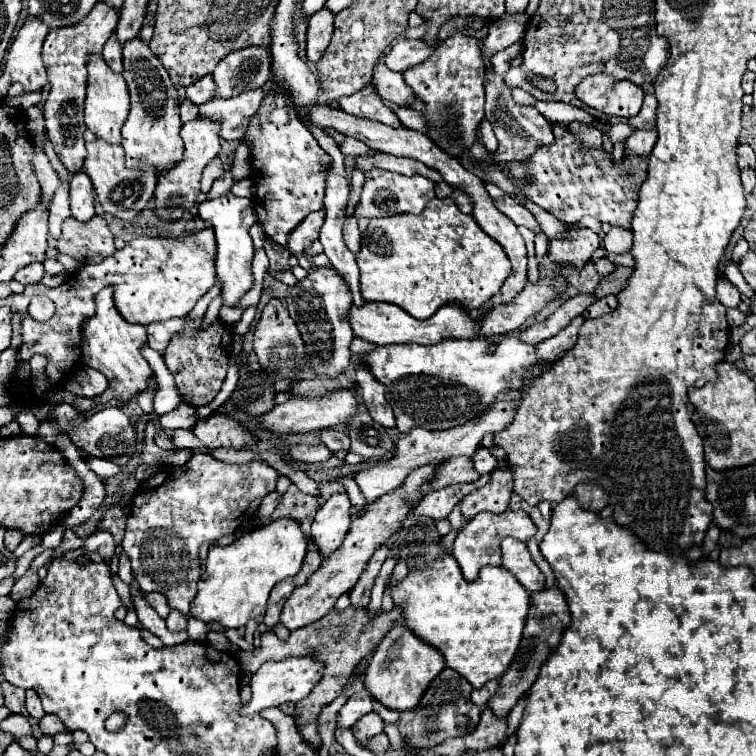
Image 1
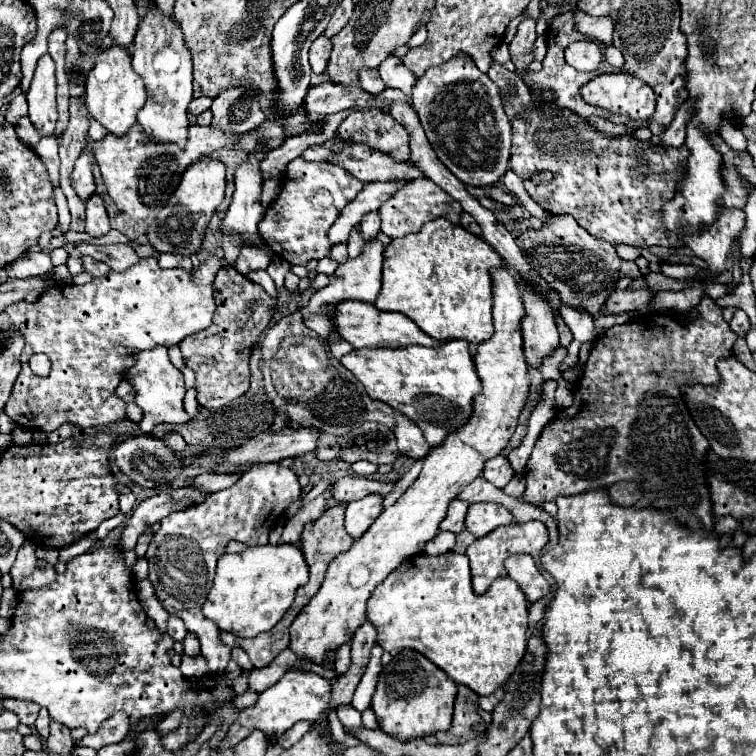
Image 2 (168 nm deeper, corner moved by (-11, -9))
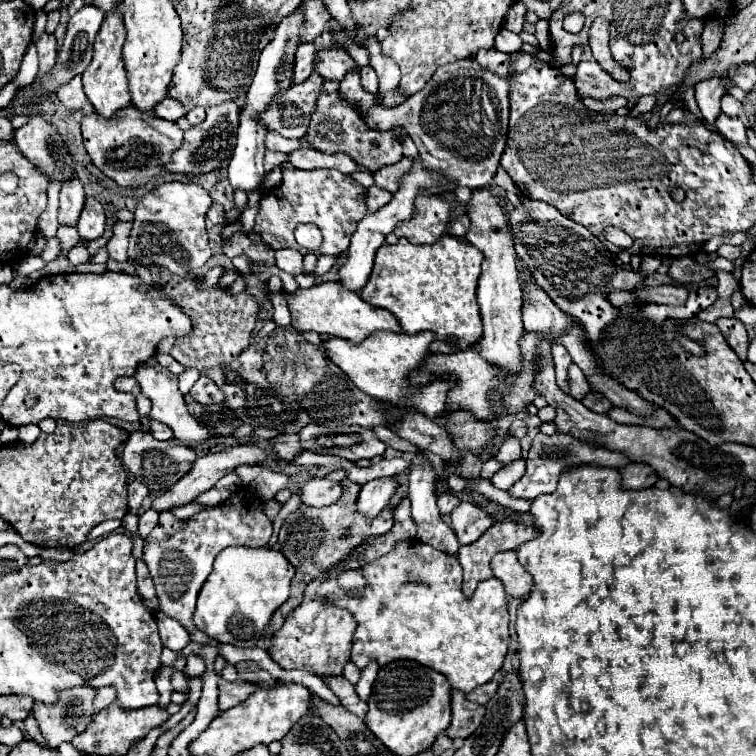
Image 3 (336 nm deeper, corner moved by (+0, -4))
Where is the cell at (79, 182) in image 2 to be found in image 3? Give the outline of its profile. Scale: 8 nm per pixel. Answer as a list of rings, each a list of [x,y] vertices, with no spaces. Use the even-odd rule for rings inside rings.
[[[77,176],[69,178],[63,182],[61,186],[61,206],[59,206],[59,222],[61,224],[71,224],[75,226],[81,208],[85,202],[85,194],[83,194],[83,186],[79,182]]]

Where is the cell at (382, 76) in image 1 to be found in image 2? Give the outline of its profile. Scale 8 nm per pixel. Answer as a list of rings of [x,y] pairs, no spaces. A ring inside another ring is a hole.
[[[362,69],[362,73],[360,73],[360,87],[366,93],[380,95],[384,91],[384,83],[382,83],[382,79],[378,75],[378,69]]]

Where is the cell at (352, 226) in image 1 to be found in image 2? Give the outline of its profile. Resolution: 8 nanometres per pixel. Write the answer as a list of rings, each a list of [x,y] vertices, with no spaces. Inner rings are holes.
[[[378,211],[366,213],[366,215],[362,217],[362,237],[364,237],[366,241],[370,241],[372,237],[378,235],[378,231],[380,231],[380,215],[378,215]]]

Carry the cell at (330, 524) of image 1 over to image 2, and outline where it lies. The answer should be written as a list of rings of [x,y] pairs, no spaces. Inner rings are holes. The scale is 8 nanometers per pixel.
[[[368,495],[362,497],[358,501],[350,501],[348,509],[346,509],[346,521],[344,527],[346,531],[358,539],[362,537],[362,533],[376,521],[376,517],[382,513],[382,497],[376,495]]]

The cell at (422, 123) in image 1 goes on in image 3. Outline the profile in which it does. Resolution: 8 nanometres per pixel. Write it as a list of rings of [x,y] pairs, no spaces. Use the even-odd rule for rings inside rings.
[[[313,72],[305,82],[293,84],[293,88],[273,100],[269,112],[261,116],[261,122],[285,138],[303,138],[317,106],[317,98],[323,92],[323,82],[323,76]]]

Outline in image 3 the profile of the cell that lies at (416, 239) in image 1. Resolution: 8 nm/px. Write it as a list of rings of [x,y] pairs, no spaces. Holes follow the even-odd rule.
[[[451,234],[441,236],[433,244],[411,244],[399,238],[397,244],[383,244],[377,250],[375,266],[369,282],[359,292],[373,306],[387,308],[397,316],[405,334],[433,332],[433,352],[465,350],[483,336],[481,314],[475,298],[477,278],[481,272],[481,252]]]

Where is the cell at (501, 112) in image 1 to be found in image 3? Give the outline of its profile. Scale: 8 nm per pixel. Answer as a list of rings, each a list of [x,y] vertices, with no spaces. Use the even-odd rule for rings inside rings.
[[[491,48],[491,50],[481,50],[481,52],[475,56],[475,60],[477,60],[483,68],[495,72],[497,76],[509,78],[509,58],[507,58],[507,54]]]

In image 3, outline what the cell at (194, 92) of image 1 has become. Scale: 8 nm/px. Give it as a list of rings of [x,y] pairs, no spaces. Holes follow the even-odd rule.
[[[165,98],[161,104],[157,104],[157,116],[165,118],[165,120],[179,120],[181,116],[187,114],[187,108],[175,100],[175,98]]]

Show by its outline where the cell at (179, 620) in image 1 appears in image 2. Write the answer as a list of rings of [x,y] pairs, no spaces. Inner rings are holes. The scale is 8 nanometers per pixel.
[[[188,633],[188,637],[184,639],[184,653],[186,653],[188,657],[198,657],[198,655],[200,655],[200,645],[198,645],[198,641],[196,641],[196,635]]]

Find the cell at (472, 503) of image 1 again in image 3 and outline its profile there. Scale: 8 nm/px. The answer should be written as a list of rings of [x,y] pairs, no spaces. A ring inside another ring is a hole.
[[[461,502],[453,512],[451,512],[451,522],[453,522],[453,530],[459,538],[461,544],[471,544],[475,542],[495,520],[491,514],[485,514],[487,510],[483,510],[477,504],[471,502]]]

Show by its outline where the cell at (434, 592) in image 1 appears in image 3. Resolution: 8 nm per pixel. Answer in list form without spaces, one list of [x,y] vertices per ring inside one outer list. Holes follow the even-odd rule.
[[[411,538],[403,540],[389,554],[365,566],[365,580],[367,586],[361,598],[345,596],[335,582],[325,582],[319,588],[319,596],[325,600],[329,598],[341,608],[347,608],[357,620],[351,648],[351,660],[357,664],[357,668],[365,668],[371,660],[377,660],[381,666],[391,660],[415,660],[445,674],[451,688],[467,694],[477,686],[489,682],[493,674],[503,666],[505,654],[509,650],[509,614],[503,584],[495,576],[479,582],[475,594],[471,598],[465,598],[459,592],[457,556],[445,554],[425,542],[419,542],[417,538]]]

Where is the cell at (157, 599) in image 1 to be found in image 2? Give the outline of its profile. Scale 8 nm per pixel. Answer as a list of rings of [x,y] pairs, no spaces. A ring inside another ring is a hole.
[[[170,617],[168,619],[168,635],[174,639],[174,641],[184,641],[184,637],[186,637],[186,629],[184,629],[184,623],[180,621],[180,619],[176,619],[176,617]]]

